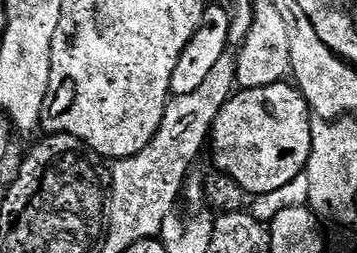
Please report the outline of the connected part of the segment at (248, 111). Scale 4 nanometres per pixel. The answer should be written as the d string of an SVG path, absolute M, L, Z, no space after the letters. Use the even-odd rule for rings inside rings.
M278 81L275 85L259 89L243 89L235 92L216 115L208 138L209 152L214 152L215 170L229 175L240 183L240 187L250 195L261 195L280 191L280 187L292 183L308 163L312 151L312 110L297 84Z

